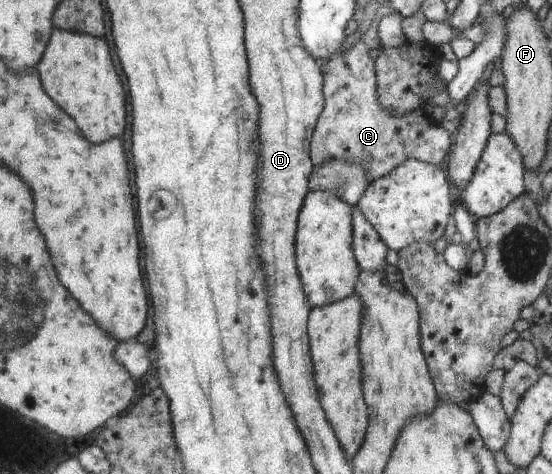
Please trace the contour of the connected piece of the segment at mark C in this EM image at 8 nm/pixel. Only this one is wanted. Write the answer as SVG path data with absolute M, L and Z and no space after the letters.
M361 40L344 56L336 55L326 64L325 110L313 132L314 164L346 157L365 168L369 182L388 175L406 159L440 164L452 146L450 134L440 125L433 125L430 115L422 116L416 110L410 115L393 117L381 107L377 96L376 64L369 51Z

